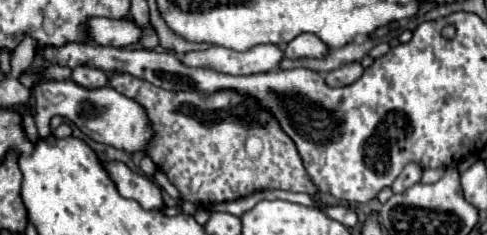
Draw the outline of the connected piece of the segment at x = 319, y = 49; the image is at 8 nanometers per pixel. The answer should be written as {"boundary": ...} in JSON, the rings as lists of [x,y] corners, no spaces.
{"boundary":[[[301,34],[299,38],[291,40],[289,44],[283,46],[283,54],[289,60],[299,60],[299,58],[325,58],[329,52],[327,44],[315,38],[315,34]]]}

